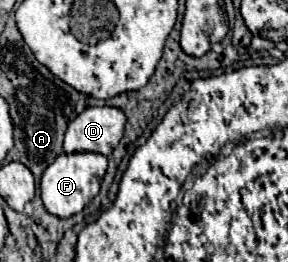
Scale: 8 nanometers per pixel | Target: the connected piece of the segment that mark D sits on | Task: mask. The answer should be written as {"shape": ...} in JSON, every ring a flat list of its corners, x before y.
{"shape":[[101,106,85,108,67,128,65,152,97,152,109,156,121,142,125,130,125,114,119,108]]}

